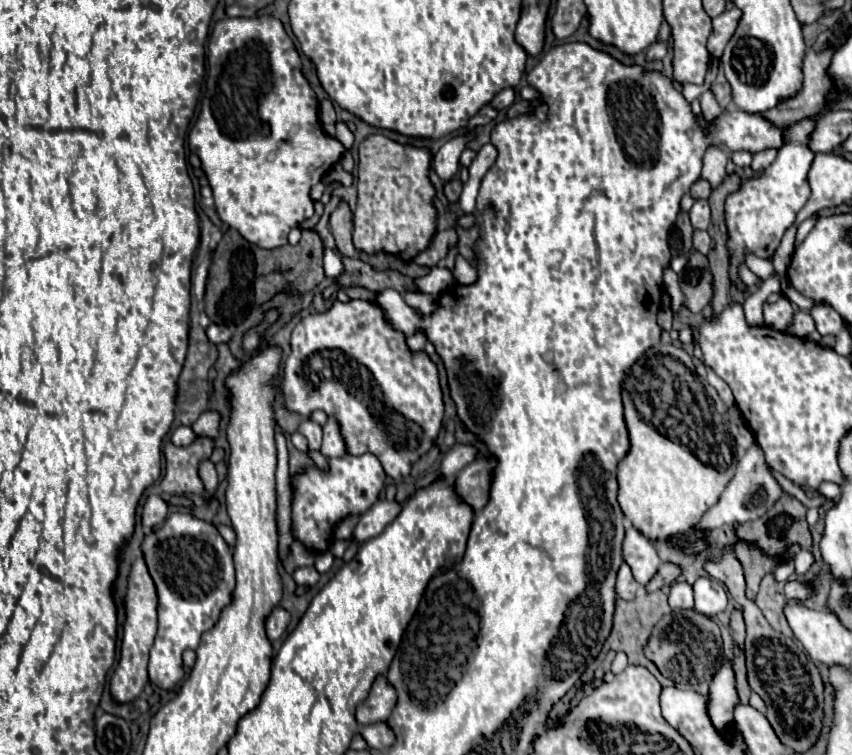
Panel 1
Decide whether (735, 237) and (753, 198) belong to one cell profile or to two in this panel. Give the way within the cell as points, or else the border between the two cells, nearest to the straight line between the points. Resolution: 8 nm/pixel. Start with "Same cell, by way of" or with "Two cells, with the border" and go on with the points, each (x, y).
Same cell, by way of (734, 235), (732, 205), (744, 194)

